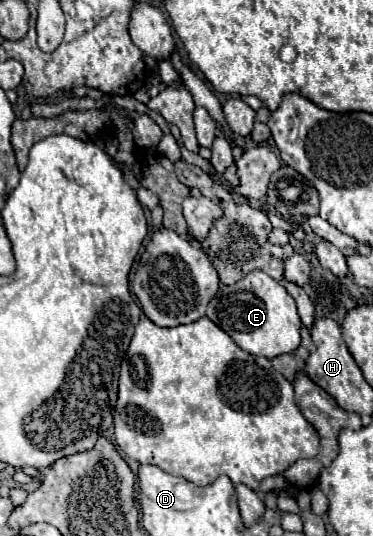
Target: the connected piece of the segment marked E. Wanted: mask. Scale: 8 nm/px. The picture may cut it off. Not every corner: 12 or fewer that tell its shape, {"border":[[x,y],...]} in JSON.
{"border":[[262,271],[220,285],[206,315],[250,355],[300,345],[292,295]]}

